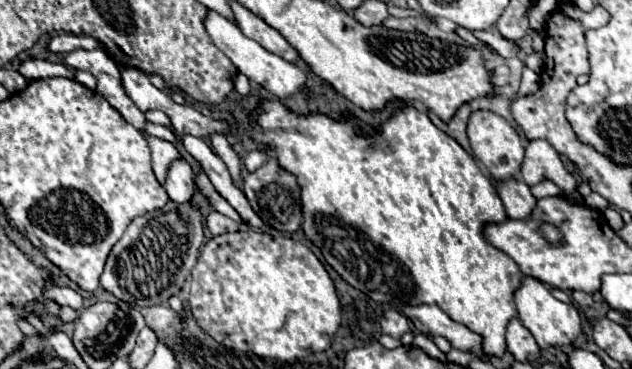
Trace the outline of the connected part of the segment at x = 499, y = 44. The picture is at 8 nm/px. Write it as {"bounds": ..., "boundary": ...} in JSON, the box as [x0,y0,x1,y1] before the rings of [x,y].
{"bounds":[473,29,518,59],"boundary":[[[490,29],[490,31],[475,31],[473,34],[478,37],[478,39],[486,41],[486,43],[488,43],[498,55],[502,55],[504,59],[518,55],[518,45],[512,43],[512,41],[508,41],[508,39],[504,39],[502,35],[498,35],[498,31],[494,31],[494,29]]]}

